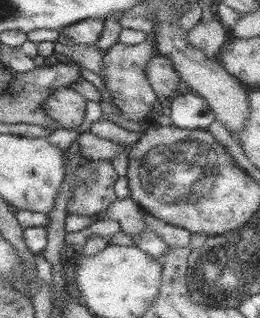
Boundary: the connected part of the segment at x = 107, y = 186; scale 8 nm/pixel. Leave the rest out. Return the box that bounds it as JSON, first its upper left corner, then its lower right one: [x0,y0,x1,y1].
[67,160,119,216]

